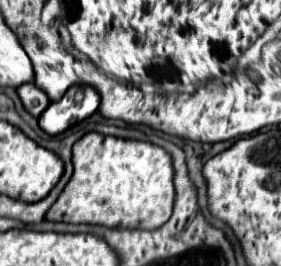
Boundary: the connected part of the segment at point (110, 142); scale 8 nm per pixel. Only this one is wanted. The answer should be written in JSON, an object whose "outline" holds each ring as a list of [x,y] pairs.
{"outline":[[[91,132],[73,144],[73,176],[45,214],[45,220],[157,230],[171,218],[173,200],[173,166],[163,148]]]}

